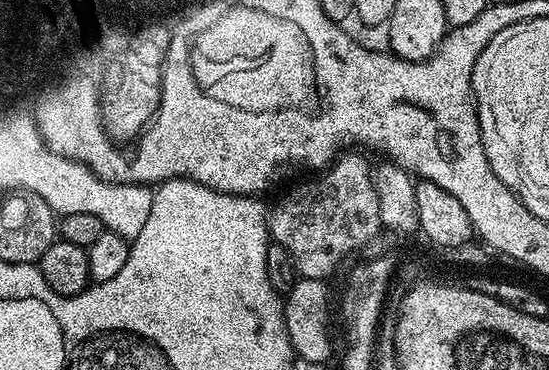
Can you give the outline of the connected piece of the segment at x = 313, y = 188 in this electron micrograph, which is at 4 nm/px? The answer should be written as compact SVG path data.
M346 153L342 160L323 170L319 179L292 188L274 208L269 208L269 238L288 249L301 278L329 280L334 266L349 251L364 246L382 227L372 167L360 156L350 154L354 153Z

